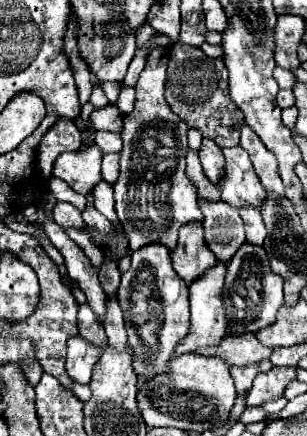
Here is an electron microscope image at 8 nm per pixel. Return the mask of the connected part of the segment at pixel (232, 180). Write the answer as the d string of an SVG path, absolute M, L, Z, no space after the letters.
M228 147L222 149L222 153L226 159L226 167L224 167L224 177L216 185L220 187L222 199L232 207L242 207L242 205L258 207L264 201L266 191L254 173L248 153L242 147Z

